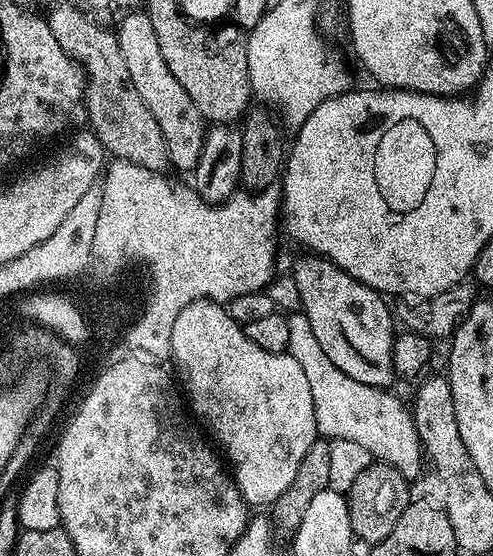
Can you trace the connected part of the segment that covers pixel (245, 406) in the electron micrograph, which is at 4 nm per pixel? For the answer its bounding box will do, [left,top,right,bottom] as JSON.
[170,300,319,506]

